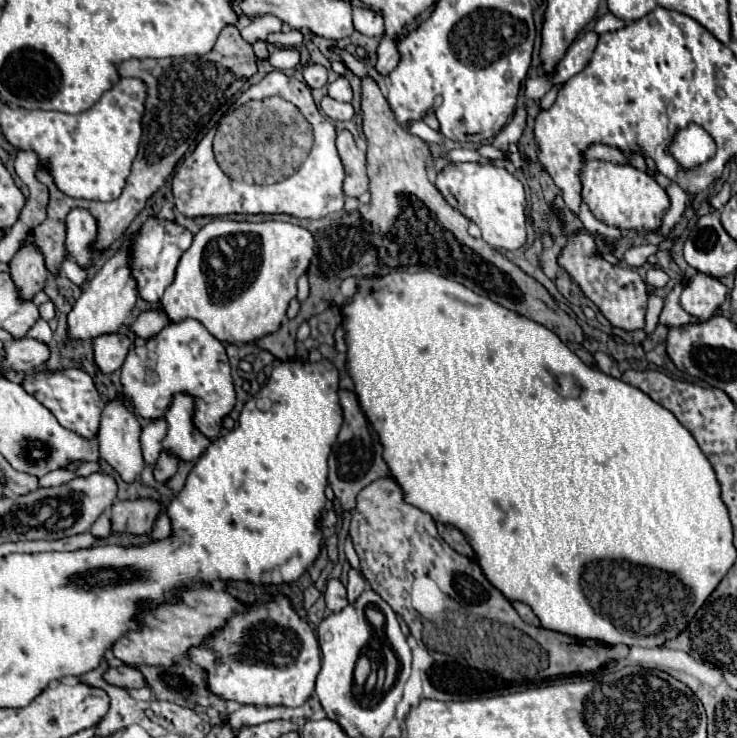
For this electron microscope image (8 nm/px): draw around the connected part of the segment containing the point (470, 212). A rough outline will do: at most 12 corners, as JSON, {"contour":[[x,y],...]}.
{"contour":[[450,163],[435,185],[493,249],[525,245],[525,189],[491,163]]}

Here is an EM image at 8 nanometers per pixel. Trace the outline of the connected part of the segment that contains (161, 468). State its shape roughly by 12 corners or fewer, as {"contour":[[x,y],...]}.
{"contour":[[161,453],[153,477],[157,483],[169,481],[177,471],[177,461]]}

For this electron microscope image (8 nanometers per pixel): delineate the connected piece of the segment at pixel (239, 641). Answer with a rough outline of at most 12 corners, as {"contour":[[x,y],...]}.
{"contour":[[289,599],[235,613],[189,651],[211,691],[301,707],[321,651]]}

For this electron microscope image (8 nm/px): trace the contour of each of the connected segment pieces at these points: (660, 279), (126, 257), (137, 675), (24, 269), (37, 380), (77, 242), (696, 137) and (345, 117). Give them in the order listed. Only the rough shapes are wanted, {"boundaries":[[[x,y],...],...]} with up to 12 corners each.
{"boundaries":[[[651,267],[645,281],[653,287],[665,287],[669,277]],[[135,233],[71,309],[73,339],[115,333],[135,307]],[[111,667],[105,681],[125,689],[147,685],[137,667]],[[25,243],[9,273],[25,299],[43,289],[47,267],[37,245]],[[83,369],[39,371],[21,387],[69,431],[93,439],[103,399]],[[85,209],[67,215],[67,251],[81,267],[93,263],[97,237]],[[703,127],[675,135],[669,153],[693,169],[715,155],[715,141]],[[325,95],[319,103],[333,121],[353,117],[351,103],[339,103]]]}

